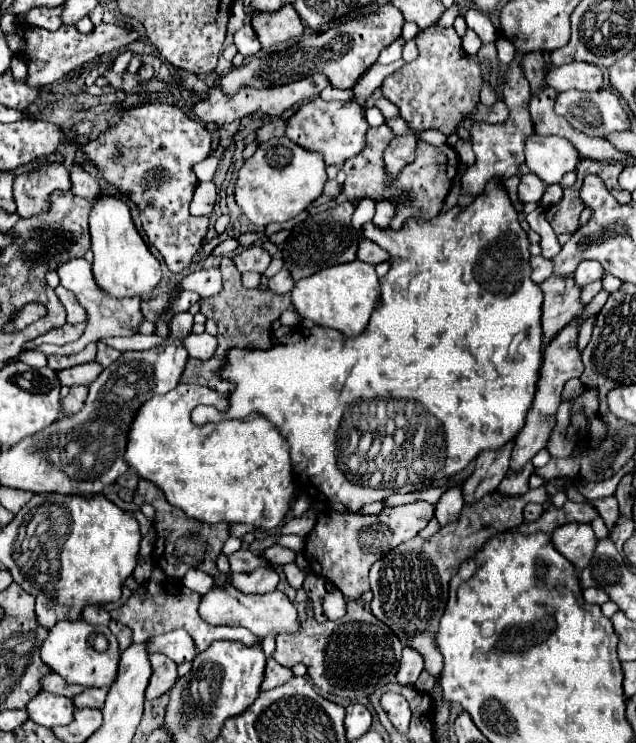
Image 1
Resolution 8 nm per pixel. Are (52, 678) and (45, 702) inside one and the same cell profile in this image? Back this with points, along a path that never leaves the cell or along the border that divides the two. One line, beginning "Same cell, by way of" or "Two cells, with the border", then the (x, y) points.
Two cells, with the border (42, 690), (48, 691), (49, 693), (54, 693), (55, 695), (62, 695), (63, 697), (68, 697), (69, 699), (73, 700)

